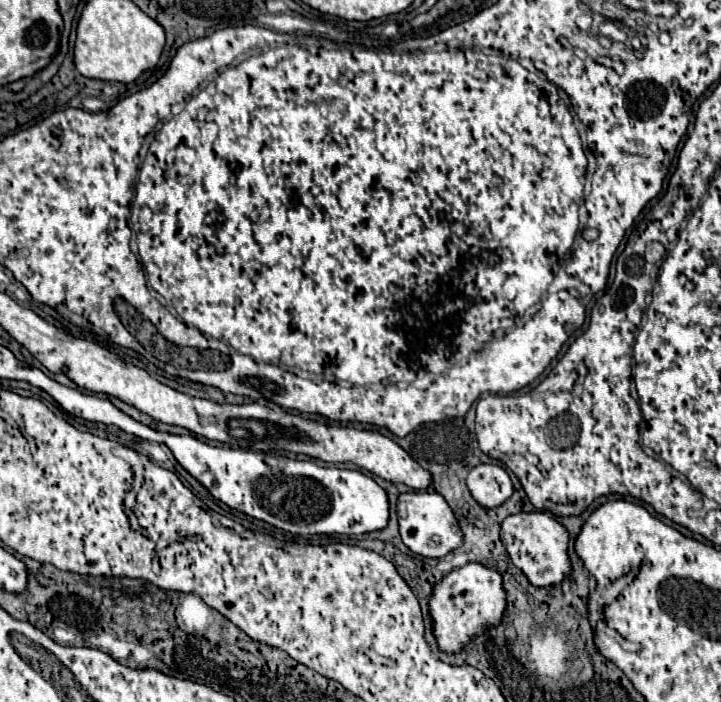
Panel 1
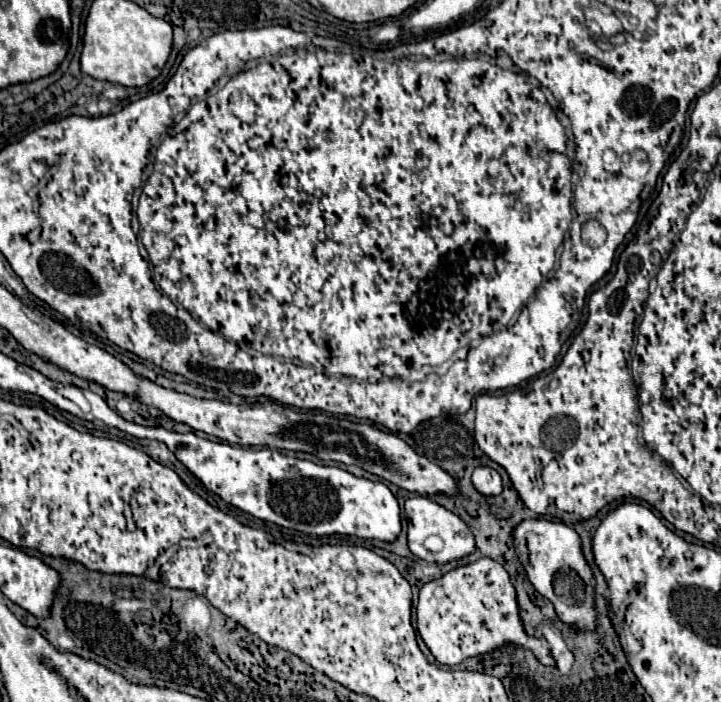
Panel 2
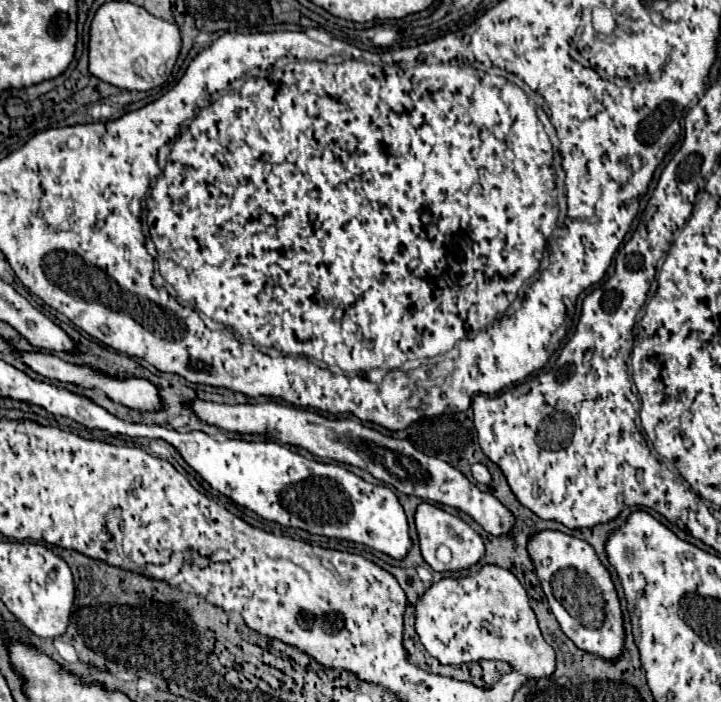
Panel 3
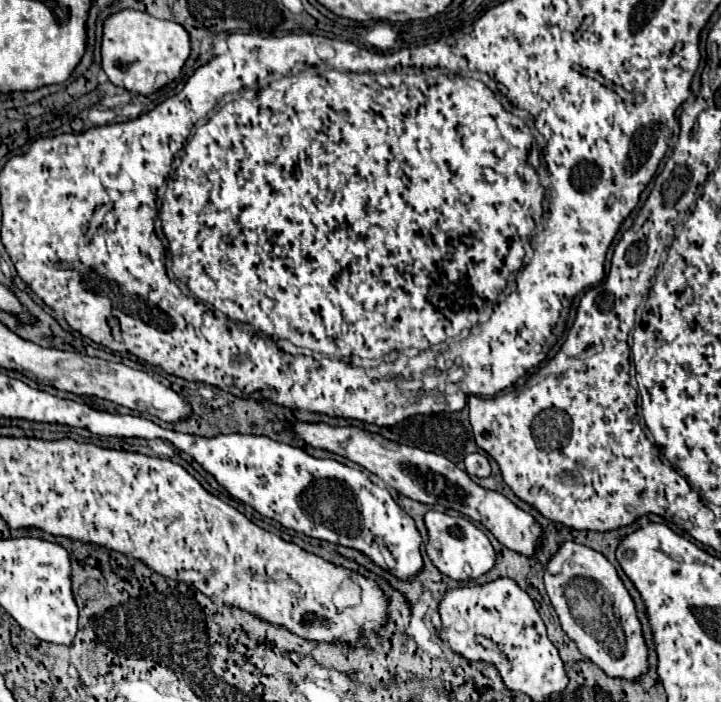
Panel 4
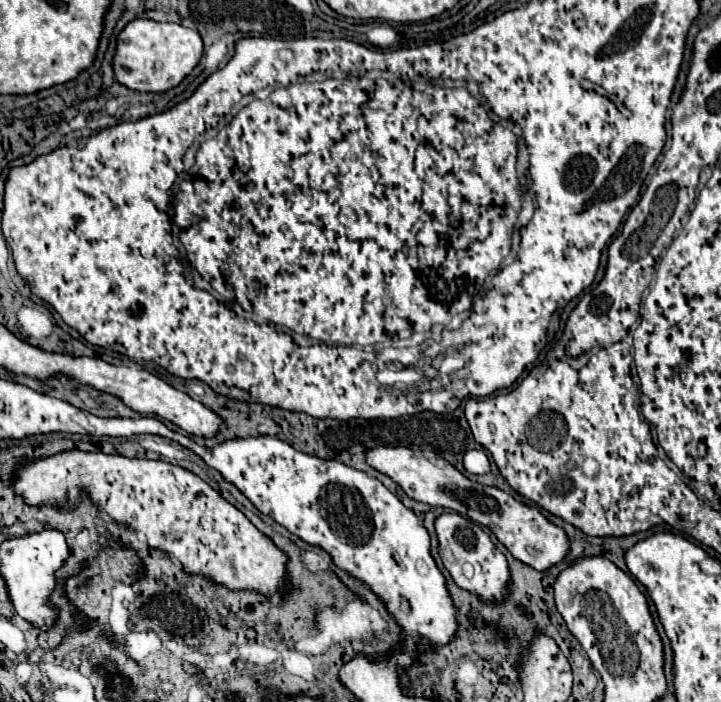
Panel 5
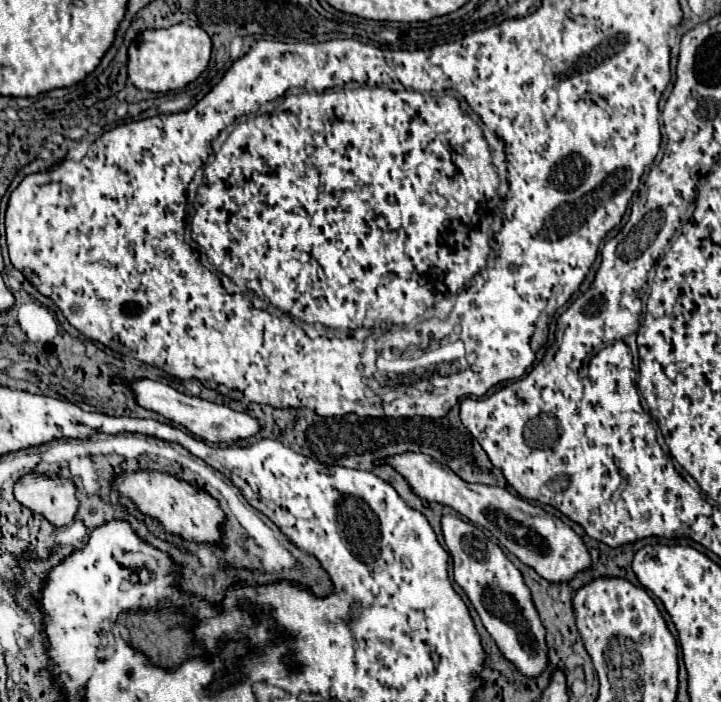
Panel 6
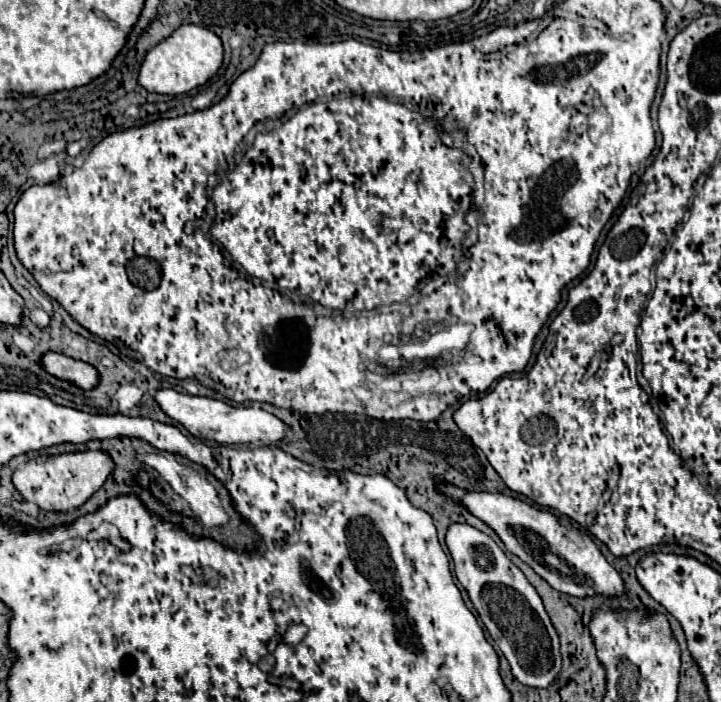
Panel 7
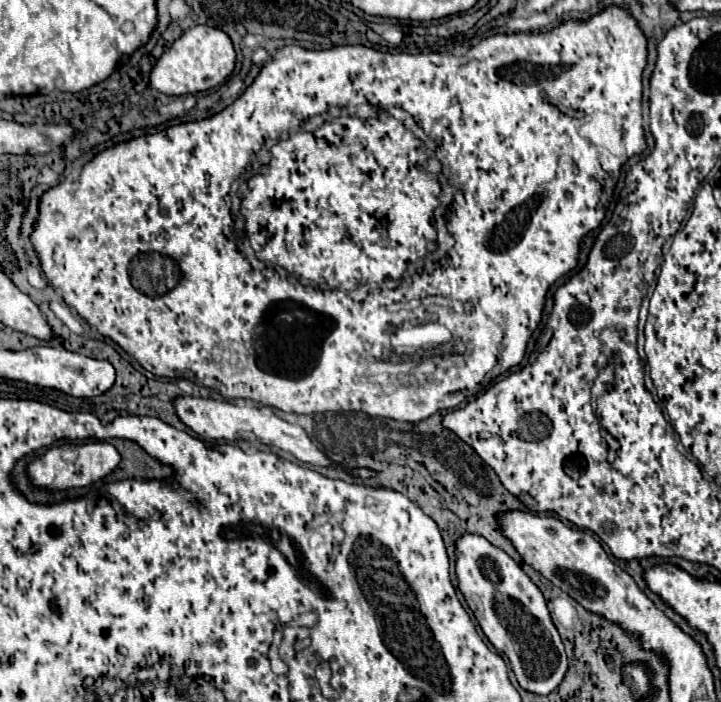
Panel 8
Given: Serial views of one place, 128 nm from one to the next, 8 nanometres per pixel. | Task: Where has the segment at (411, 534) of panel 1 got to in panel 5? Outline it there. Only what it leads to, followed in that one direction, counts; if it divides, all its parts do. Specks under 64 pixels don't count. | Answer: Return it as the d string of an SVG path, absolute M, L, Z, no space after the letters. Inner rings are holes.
M456 512L440 514L434 520L434 526L436 526L436 536L438 536L438 554L444 568L450 572L452 580L460 588L476 592L484 600L504 598L504 590L510 580L508 562L506 562L506 556L494 546L490 536L478 524L474 524L472 520Z

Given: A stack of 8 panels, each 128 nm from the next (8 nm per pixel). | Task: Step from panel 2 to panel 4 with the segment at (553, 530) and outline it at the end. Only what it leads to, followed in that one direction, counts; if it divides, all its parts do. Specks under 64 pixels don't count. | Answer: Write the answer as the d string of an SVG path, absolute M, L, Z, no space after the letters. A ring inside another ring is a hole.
M562 542L546 564L544 584L562 630L586 658L612 678L634 680L646 672L646 642L634 602L616 568L600 552L576 542Z

